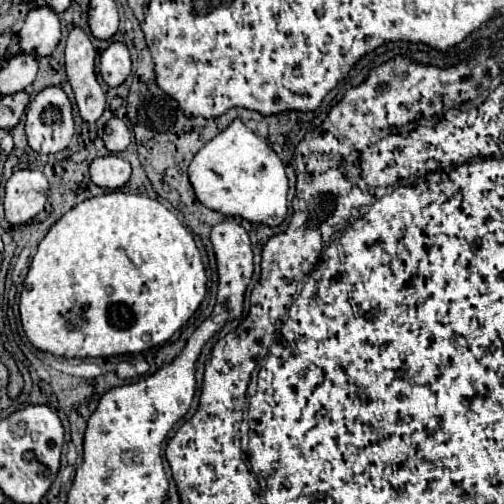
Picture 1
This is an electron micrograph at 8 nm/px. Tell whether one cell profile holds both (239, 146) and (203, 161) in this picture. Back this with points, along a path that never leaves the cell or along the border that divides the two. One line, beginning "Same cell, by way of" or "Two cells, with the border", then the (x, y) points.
Same cell, by way of (222, 155)

